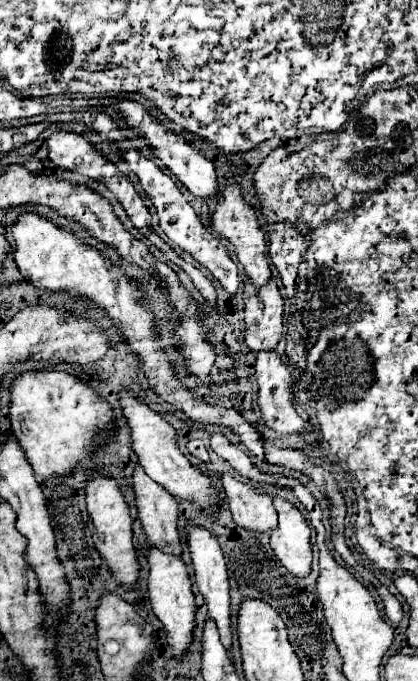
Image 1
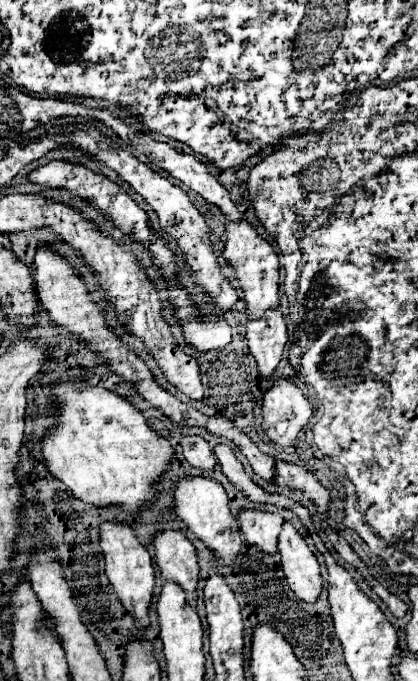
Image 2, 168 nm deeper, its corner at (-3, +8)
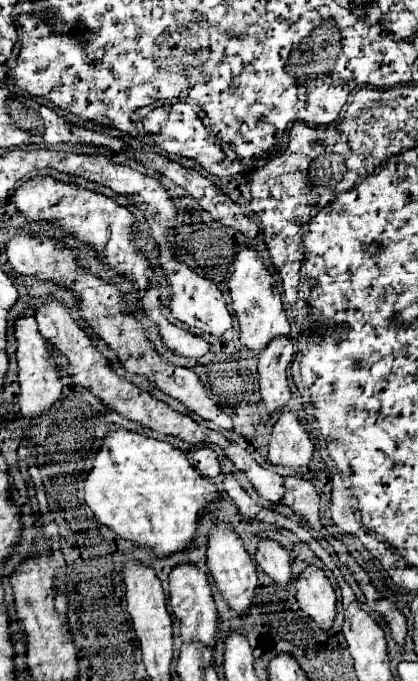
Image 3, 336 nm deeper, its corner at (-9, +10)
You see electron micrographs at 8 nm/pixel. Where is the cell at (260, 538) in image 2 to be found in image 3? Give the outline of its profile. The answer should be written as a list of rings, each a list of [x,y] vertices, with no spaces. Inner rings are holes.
[[[260,538],[256,548],[256,564],[268,574],[276,584],[286,586],[290,580],[290,558],[286,548],[272,538]]]

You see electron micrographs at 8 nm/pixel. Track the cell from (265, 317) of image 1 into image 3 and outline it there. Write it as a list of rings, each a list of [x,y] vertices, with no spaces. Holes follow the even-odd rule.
[[[274,338],[266,350],[258,356],[258,374],[260,374],[260,396],[268,412],[284,408],[290,400],[290,388],[286,380],[286,368],[292,362],[294,346],[290,338]]]

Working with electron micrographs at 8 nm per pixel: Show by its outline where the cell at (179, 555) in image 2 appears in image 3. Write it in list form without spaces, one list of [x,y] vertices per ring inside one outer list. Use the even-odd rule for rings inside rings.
[[[182,562],[172,568],[172,572],[170,572],[170,606],[172,606],[174,616],[180,622],[180,638],[184,642],[202,640],[204,644],[214,646],[216,632],[218,632],[216,604],[214,604],[206,574],[194,562]]]

